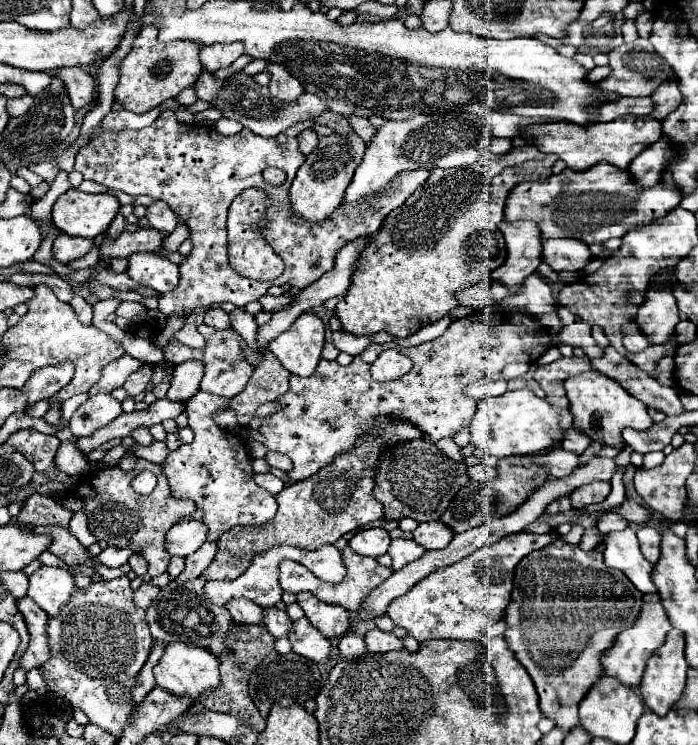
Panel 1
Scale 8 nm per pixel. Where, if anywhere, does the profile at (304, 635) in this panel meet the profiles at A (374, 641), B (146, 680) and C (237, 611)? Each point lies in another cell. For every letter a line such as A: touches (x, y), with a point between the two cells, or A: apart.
A: apart
B: apart
C: apart

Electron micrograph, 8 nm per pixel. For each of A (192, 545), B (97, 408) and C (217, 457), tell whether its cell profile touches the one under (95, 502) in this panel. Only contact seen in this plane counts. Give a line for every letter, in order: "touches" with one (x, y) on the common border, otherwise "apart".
A: touches (163, 540)
B: apart
C: touches (170, 491)

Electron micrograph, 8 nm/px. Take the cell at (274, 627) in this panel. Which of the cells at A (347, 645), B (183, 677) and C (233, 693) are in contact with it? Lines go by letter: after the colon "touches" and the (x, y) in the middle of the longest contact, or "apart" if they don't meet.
A: apart
B: apart
C: touches (269, 632)

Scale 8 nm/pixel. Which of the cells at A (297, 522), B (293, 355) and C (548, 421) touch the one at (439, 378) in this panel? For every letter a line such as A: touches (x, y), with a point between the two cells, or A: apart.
A: touches (334, 457)
B: touches (308, 375)
C: touches (473, 414)

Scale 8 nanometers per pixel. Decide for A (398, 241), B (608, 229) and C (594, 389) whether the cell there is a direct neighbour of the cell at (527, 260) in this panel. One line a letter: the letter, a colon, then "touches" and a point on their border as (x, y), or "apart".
A: touches (506, 249)
B: touches (528, 220)
C: apart

